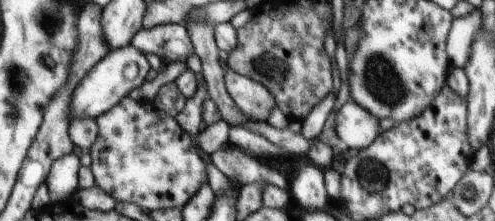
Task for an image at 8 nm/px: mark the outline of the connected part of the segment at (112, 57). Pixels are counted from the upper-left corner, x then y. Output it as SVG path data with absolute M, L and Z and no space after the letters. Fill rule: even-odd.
M127 45L118 49L111 49L95 65L74 91L70 105L70 120L79 117L97 118L100 114L111 110L116 104L128 96L134 88L139 88L145 82L145 76L149 74L151 67L144 53L133 45ZM133 64L137 68L137 74L133 80L125 76L125 68Z

